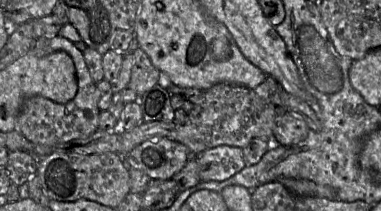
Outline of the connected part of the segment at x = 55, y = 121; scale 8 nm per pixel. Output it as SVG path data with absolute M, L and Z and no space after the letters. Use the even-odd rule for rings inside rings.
M59 35L48 38L41 37L35 40L32 51L37 56L46 56L53 52L64 51L72 58L78 83L75 97L67 103L56 103L41 96L27 98L20 109L17 118L17 131L26 139L35 144L59 145L77 139L85 139L98 130L99 113L98 107L99 91L90 75L81 52L73 42Z

